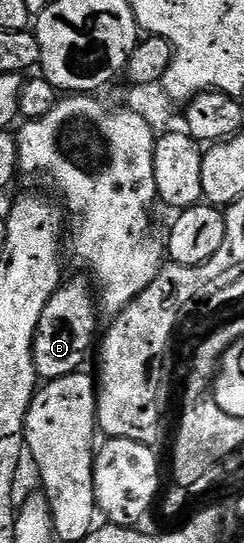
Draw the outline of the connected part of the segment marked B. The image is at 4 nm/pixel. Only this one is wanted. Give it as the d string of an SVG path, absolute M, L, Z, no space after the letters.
M85 275L82 276L75 280L67 279L52 294L48 306L44 306L44 314L40 314L40 322L34 335L34 365L39 381L64 378L79 371L85 365L82 363L86 360L86 351L95 347L96 337L99 335L100 308L96 303L96 292L91 281Z

